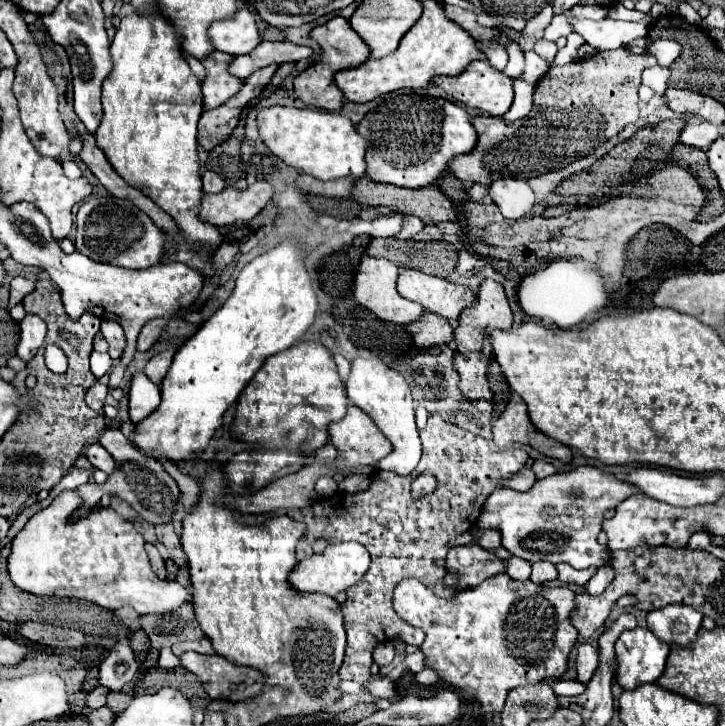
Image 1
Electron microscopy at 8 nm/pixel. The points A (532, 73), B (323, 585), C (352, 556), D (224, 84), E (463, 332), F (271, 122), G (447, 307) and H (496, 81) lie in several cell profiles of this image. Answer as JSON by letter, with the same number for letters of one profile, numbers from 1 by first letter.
{"A":1,"B":2,"C":2,"D":3,"E":4,"F":5,"G":6,"H":7}

